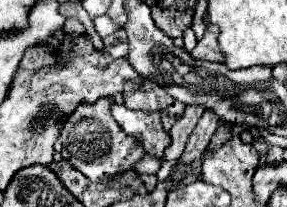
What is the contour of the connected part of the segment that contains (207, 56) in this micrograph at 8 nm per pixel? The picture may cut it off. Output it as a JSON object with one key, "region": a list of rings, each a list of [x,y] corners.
{"region":[[[204,18],[204,24],[206,24],[206,34],[202,40],[198,40],[196,48],[190,52],[192,58],[198,58],[198,60],[218,60],[222,58],[222,54],[218,52],[218,42],[216,42],[216,28],[208,28],[208,22]]]}

